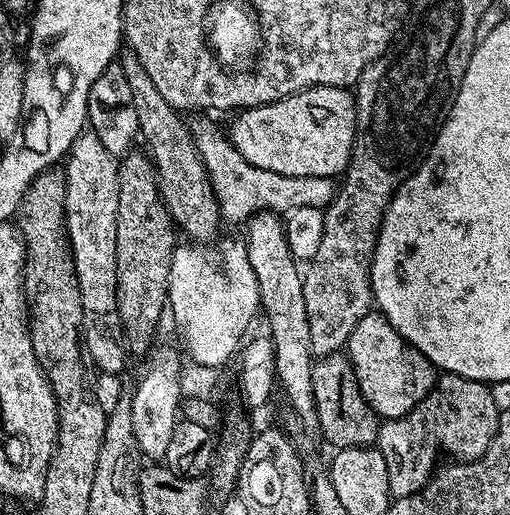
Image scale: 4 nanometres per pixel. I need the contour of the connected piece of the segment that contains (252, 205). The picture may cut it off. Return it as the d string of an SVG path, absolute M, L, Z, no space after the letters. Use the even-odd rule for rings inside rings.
M211 135L204 143L198 144L199 154L207 167L207 176L215 190L219 202L219 213L224 220L242 224L258 211L290 213L296 207L326 208L335 198L336 184L331 179L321 177L285 177L281 173L273 173L257 169L249 165L236 153L233 147L223 143ZM334 184L334 185L333 185Z

